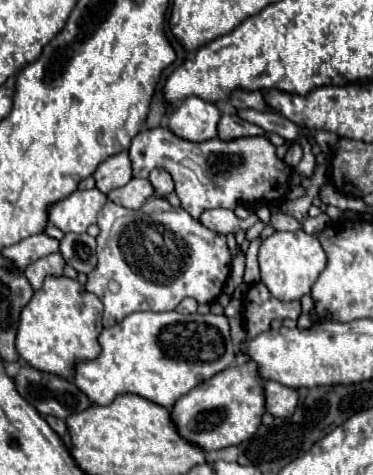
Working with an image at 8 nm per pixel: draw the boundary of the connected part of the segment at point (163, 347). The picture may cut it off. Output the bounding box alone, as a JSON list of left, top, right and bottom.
[75,311,235,409]

